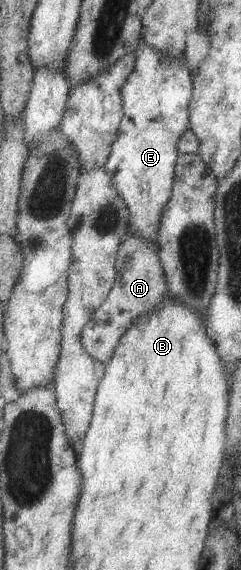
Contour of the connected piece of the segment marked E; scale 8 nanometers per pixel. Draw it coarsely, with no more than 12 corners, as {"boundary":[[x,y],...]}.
{"boundary":[[142,44],[105,165],[158,243],[194,79]]}

